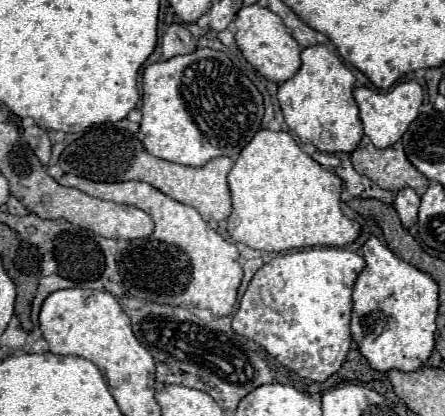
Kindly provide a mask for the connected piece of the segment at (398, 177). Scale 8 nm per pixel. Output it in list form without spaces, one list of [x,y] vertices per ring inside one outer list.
[[[362,137],[350,157],[354,169],[378,183],[382,189],[396,193],[404,187],[412,187],[418,195],[424,195],[428,189],[428,179],[406,159],[402,143],[376,149],[368,137]]]

